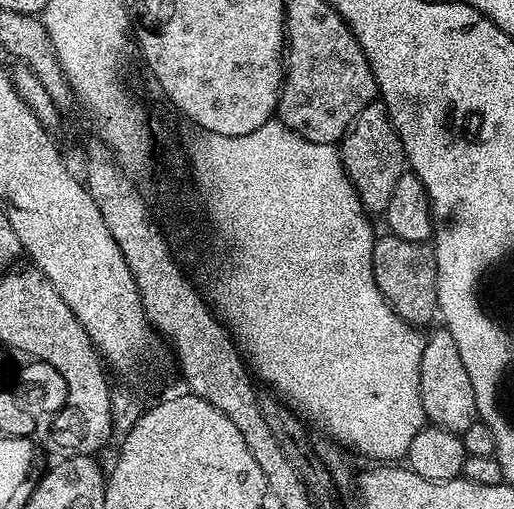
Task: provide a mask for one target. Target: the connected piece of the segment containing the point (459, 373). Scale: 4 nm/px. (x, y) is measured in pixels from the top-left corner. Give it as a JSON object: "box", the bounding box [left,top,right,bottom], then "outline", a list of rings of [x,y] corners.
{"box":[422,329,479,433],"outline":[[[438,329],[432,336],[426,338],[423,349],[423,374],[422,386],[424,408],[426,416],[430,418],[432,426],[441,427],[444,431],[456,431],[463,433],[479,419],[477,406],[475,405],[475,389],[471,387],[471,377],[467,375],[467,365],[463,365],[463,357],[460,356],[459,345],[455,343],[455,337],[444,329]]]}

